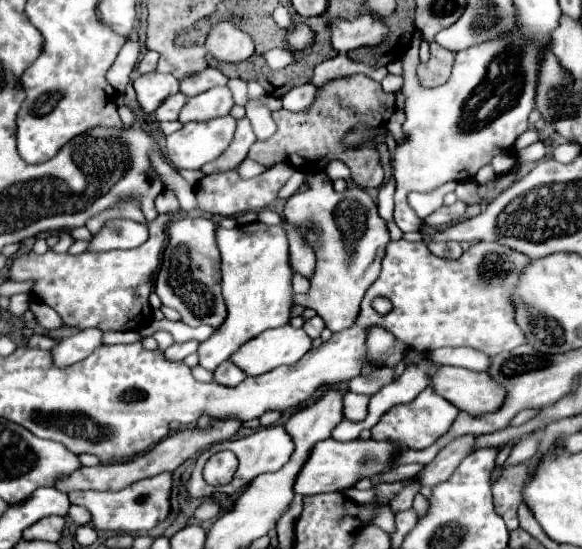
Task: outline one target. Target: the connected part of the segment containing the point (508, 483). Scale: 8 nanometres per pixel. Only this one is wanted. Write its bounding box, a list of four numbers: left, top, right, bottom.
[493,464,527,530]

